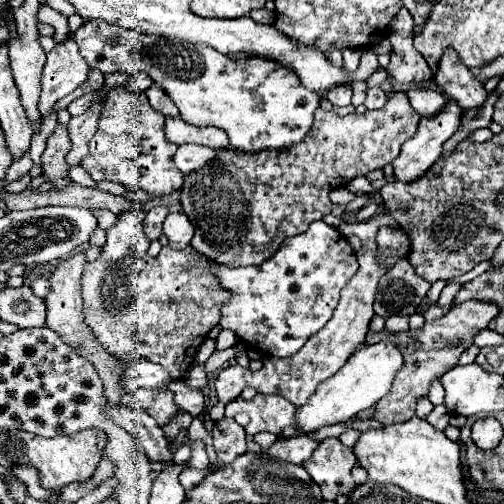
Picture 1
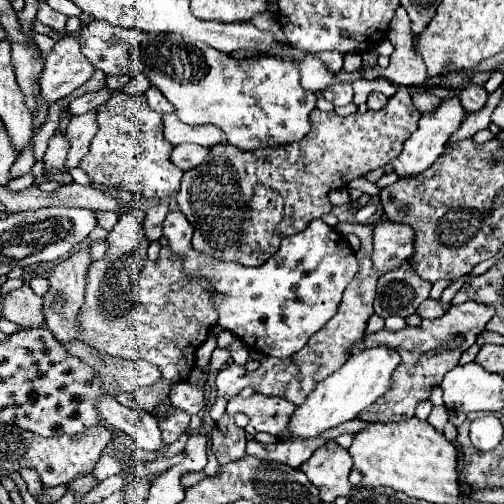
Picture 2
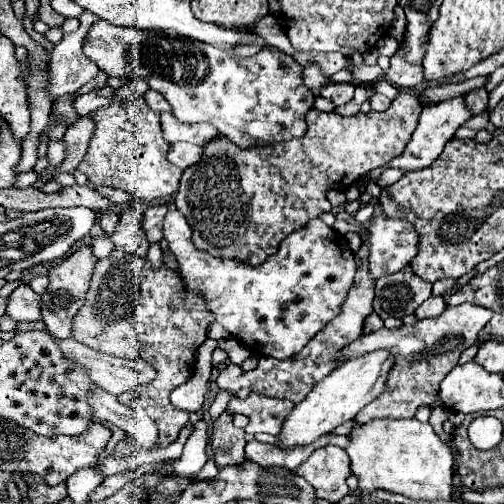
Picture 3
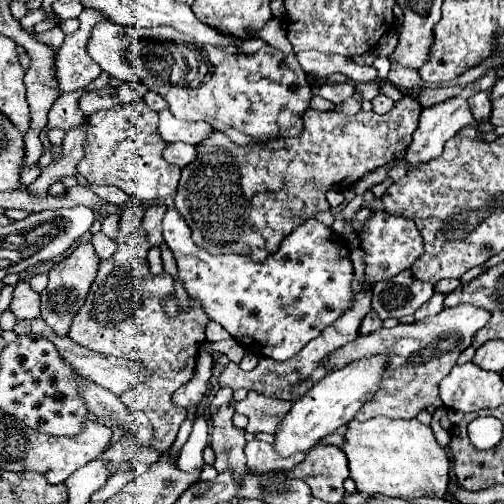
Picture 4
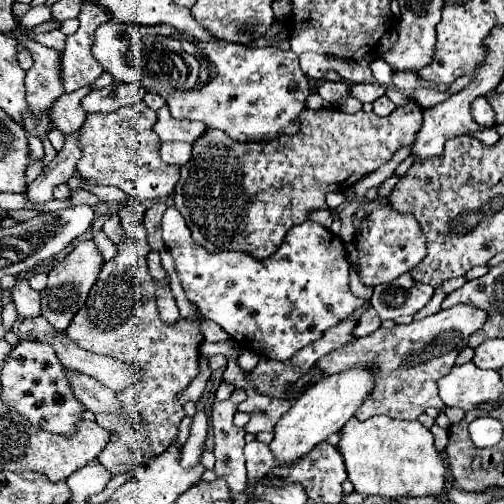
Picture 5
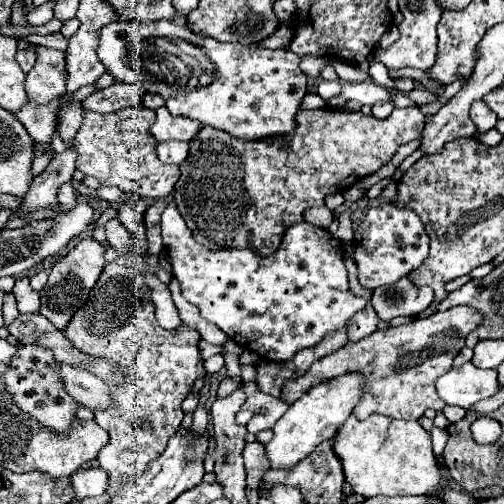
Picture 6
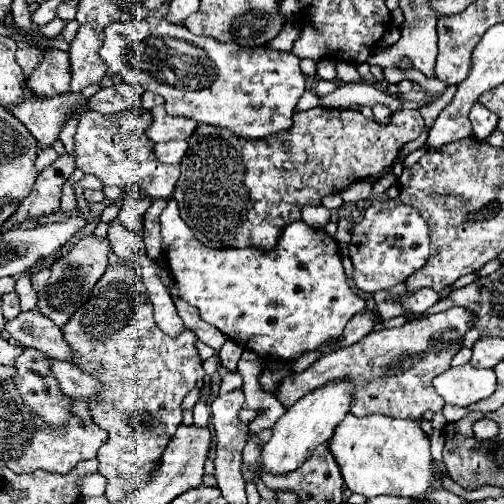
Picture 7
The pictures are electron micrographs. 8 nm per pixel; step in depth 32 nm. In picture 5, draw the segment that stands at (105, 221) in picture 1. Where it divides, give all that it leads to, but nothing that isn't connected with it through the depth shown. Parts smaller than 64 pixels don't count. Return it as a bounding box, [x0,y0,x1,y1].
[102,214,122,246]

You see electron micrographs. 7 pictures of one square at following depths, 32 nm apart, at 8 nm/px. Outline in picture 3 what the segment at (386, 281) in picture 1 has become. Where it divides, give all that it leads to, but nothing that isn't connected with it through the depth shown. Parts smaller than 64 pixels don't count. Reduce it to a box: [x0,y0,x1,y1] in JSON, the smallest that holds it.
[374,266,430,318]

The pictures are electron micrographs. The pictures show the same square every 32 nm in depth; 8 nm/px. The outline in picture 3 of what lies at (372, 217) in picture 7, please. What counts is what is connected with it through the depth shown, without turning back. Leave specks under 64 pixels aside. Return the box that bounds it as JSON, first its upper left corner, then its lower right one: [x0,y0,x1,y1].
[370,214,418,278]

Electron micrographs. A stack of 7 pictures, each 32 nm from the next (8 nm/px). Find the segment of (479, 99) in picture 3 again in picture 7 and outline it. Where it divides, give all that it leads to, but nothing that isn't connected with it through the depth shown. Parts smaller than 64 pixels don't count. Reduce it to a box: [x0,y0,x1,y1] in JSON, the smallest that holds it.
[470,102,498,140]

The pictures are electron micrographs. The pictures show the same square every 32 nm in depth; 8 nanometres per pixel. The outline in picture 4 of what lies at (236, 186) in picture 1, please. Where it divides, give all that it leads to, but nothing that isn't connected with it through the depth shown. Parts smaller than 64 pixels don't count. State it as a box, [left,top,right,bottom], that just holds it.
[174,94,422,264]

